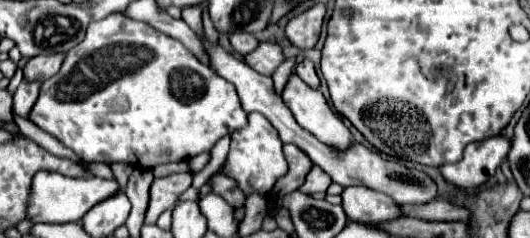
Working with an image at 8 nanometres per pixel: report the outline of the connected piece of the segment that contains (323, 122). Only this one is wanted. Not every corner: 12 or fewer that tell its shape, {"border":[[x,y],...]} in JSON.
{"border":[[289,74],[281,98],[319,142],[345,148],[349,130],[325,96]]}

